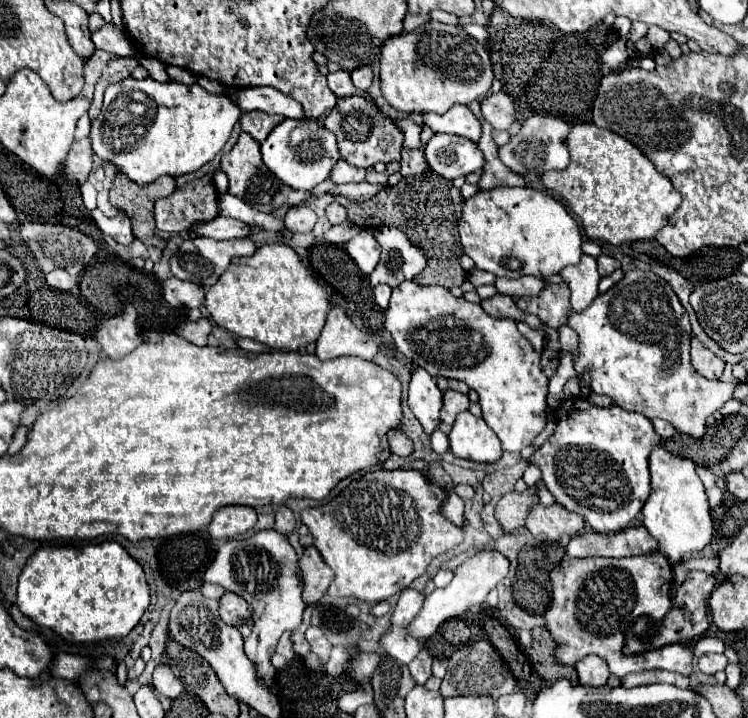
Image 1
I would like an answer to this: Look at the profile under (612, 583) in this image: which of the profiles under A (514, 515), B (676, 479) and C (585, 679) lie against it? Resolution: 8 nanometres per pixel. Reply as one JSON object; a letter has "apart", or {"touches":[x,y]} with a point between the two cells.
{"A":"apart","B":{"touches":[665,556]},"C":{"touches":[597,656]}}

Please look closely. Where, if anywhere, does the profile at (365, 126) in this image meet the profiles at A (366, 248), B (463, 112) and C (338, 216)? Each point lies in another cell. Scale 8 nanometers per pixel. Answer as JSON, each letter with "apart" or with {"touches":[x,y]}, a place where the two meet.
{"A":"apart","B":"apart","C":"apart"}

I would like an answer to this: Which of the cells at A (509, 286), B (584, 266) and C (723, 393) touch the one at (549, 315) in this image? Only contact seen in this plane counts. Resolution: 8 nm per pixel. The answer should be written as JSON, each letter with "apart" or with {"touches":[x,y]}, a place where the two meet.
{"A":{"touches":[532,295]},"B":{"touches":[570,294]},"C":{"touches":[568,316]}}

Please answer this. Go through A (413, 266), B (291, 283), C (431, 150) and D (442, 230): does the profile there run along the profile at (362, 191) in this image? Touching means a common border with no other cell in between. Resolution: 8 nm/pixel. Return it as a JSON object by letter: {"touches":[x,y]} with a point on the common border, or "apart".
{"A":"apart","B":"apart","C":"apart","D":{"touches":[358,201]}}

